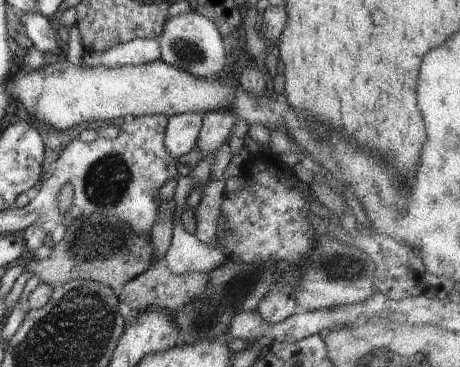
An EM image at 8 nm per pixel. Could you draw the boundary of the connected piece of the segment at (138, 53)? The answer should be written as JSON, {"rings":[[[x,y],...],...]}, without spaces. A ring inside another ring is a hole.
{"rings":[[[156,37],[135,38],[116,45],[104,52],[84,50],[83,66],[121,67],[138,66],[161,58],[159,41]]]}

